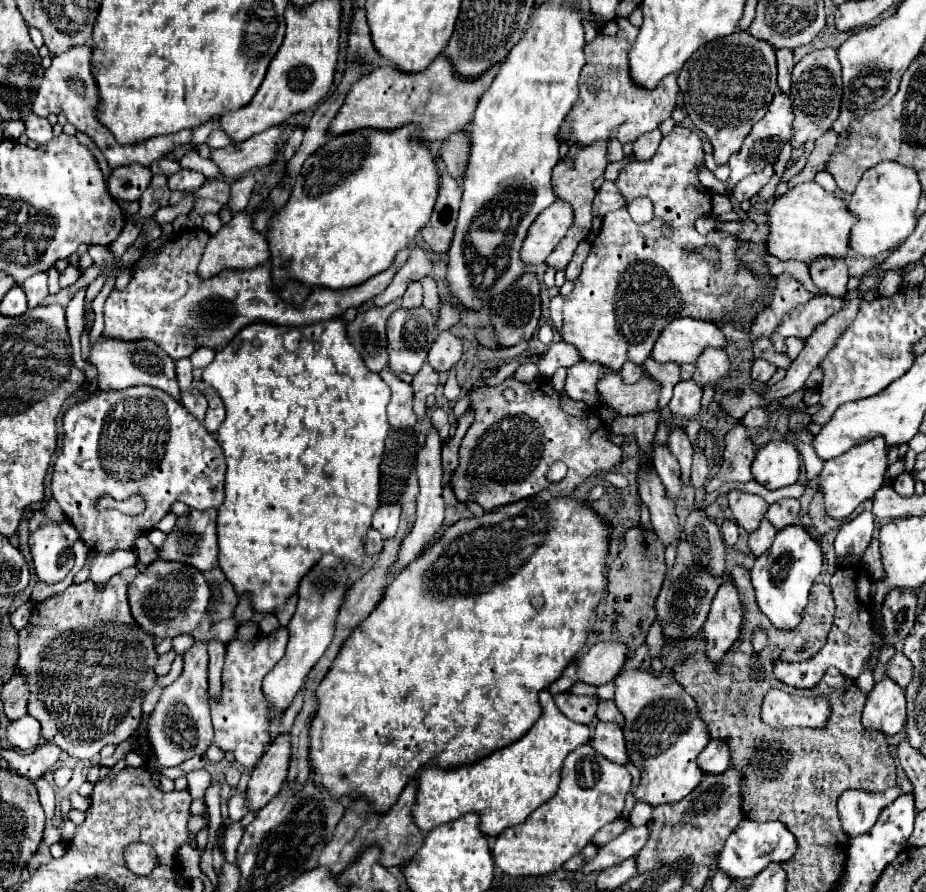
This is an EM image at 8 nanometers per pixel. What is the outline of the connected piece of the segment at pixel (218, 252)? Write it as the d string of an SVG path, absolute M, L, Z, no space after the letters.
M240 212L226 226L222 226L216 234L210 236L198 266L198 276L202 280L208 280L220 274L222 270L248 270L258 266L260 262L266 262L268 258L270 258L270 252L268 252L266 238L252 228L252 216L246 212Z

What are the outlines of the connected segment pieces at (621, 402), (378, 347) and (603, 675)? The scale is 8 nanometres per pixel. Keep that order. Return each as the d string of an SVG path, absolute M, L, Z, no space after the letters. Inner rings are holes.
M608 374L596 384L598 408L608 408L618 416L640 414L658 408L660 384L648 376L642 376L638 384L624 384L620 374Z
M396 300L384 308L372 308L368 312L362 312L356 316L354 322L346 326L350 344L358 350L370 372L380 372L388 364L386 320L396 308L400 308L400 304L402 300Z
M620 642L594 644L586 654L576 658L578 682L604 686L612 682L626 662L626 648Z

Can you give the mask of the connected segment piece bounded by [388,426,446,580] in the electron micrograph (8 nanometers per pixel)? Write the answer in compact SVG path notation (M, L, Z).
M432 426L426 434L426 442L422 446L422 452L418 452L418 462L416 462L416 476L418 476L418 486L420 486L420 494L418 494L418 500L416 500L416 510L418 510L418 518L416 518L416 524L412 528L412 532L402 540L402 548L400 548L400 558L398 558L398 564L390 570L388 578L392 580L396 574L400 574L410 562L414 562L424 546L432 540L432 536L436 534L436 530L442 528L442 522L444 522L444 500L442 500L442 456L440 456L440 450L442 450L442 444L440 444L440 436L438 436L438 430Z

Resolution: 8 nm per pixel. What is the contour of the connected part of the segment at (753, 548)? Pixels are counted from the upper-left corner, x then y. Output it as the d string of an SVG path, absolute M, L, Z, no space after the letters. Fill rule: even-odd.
M764 518L762 524L760 524L760 528L758 528L756 532L752 532L750 538L748 538L748 548L750 548L750 552L752 552L754 556L764 554L764 552L772 546L772 540L774 540L776 532L778 532L778 530Z

